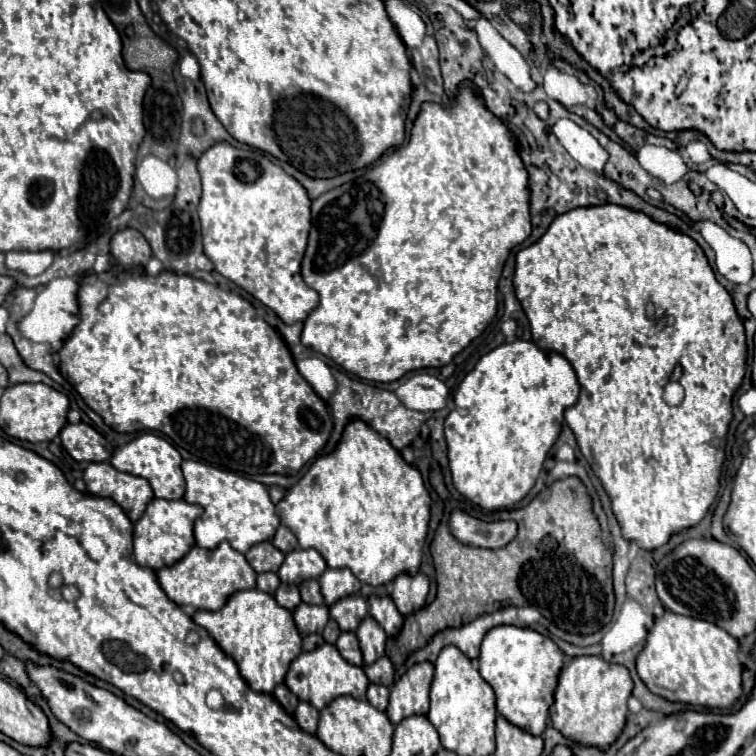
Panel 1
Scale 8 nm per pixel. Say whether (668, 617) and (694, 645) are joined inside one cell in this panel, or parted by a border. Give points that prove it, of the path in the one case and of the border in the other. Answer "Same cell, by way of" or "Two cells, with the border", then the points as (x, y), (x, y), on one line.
Same cell, by way of (678, 625), (693, 646)

